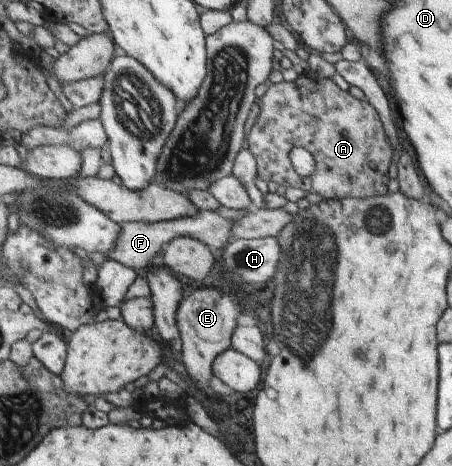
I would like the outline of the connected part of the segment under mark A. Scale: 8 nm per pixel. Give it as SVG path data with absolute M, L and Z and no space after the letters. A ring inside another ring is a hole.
M311 71L292 82L267 84L267 91L259 100L259 107L258 118L246 136L247 150L255 155L257 161L258 178L265 182L273 181L286 188L292 186L305 192L319 193L326 199L337 201L387 195L389 165L393 163L395 151L379 112L369 100L356 99L348 90L341 89L332 77L323 78ZM293 147L304 147L313 153L317 161L317 173L313 173L313 177L303 178L296 172L290 159Z

